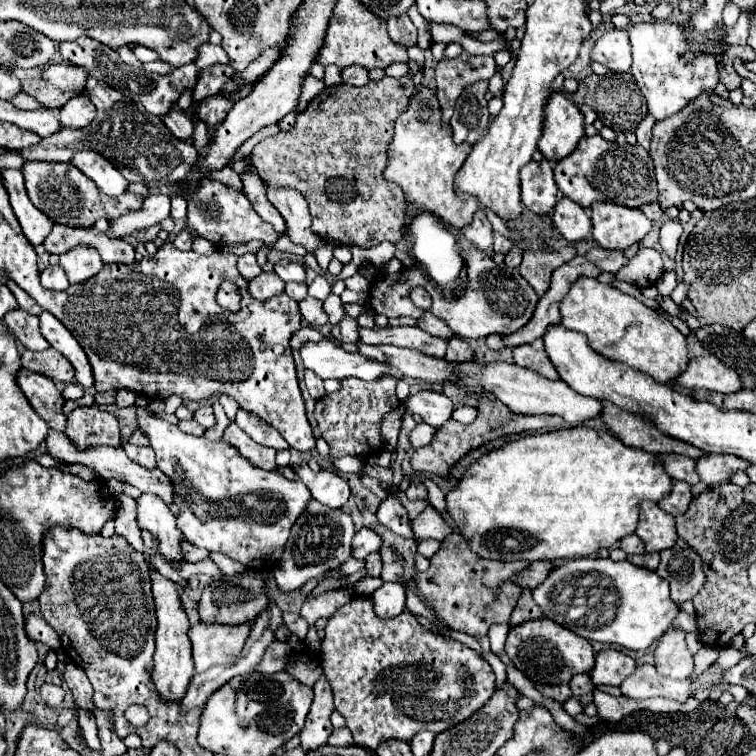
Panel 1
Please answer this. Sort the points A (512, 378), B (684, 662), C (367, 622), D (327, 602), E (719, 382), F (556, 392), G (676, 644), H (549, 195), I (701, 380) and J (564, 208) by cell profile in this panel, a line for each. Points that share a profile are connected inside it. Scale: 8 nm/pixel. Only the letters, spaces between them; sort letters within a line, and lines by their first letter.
A F
B G
C
D
E I
H
J

